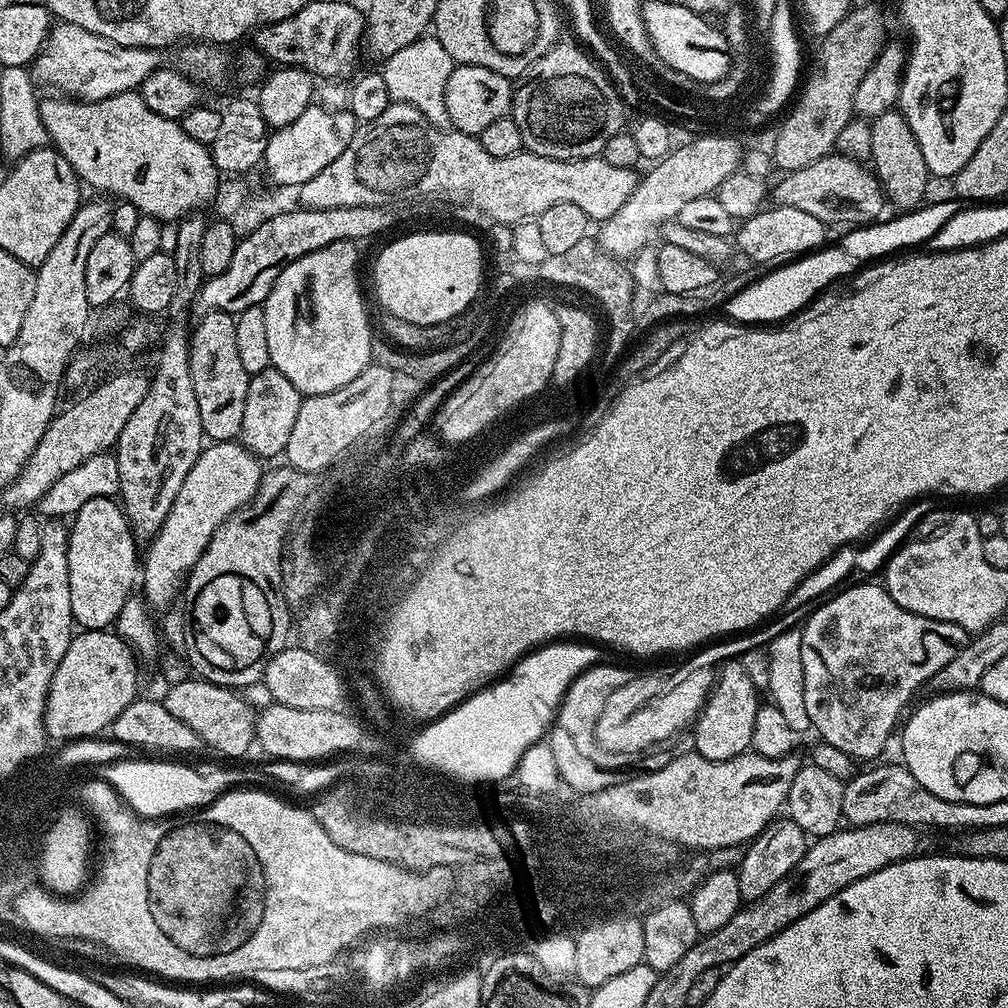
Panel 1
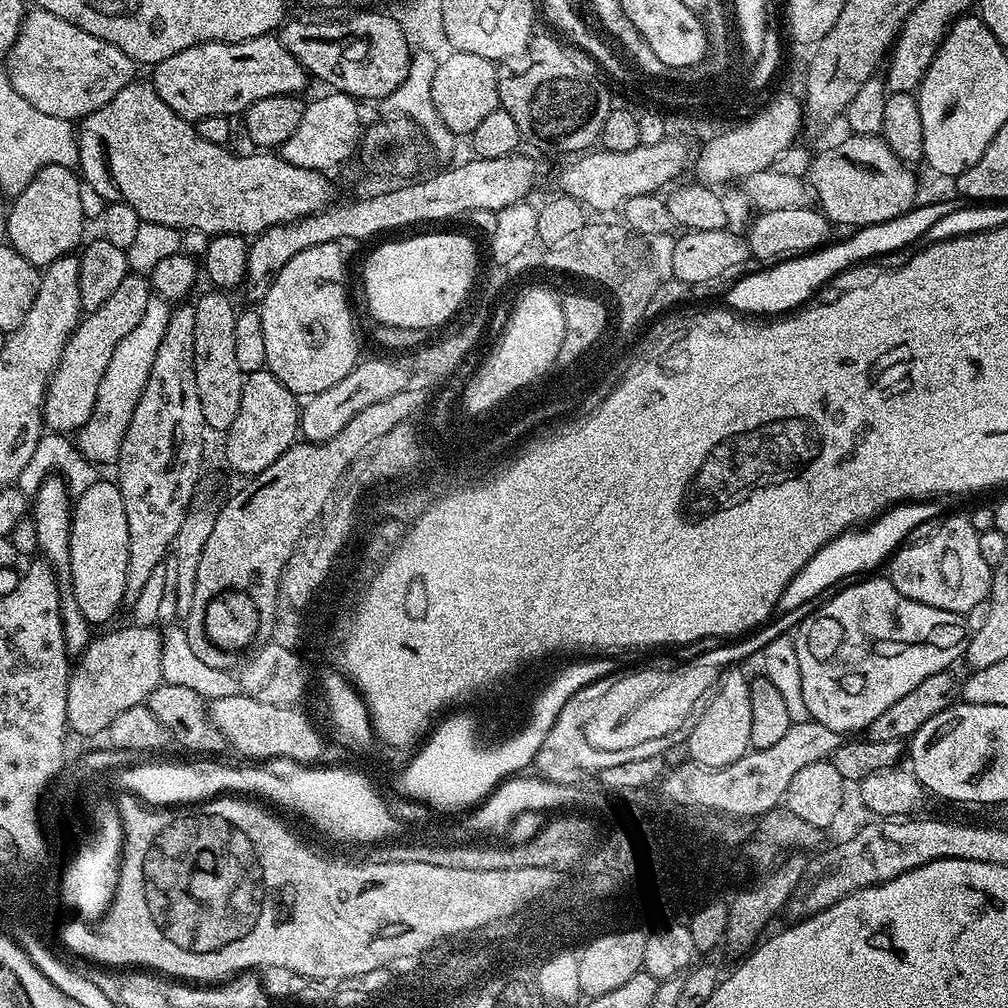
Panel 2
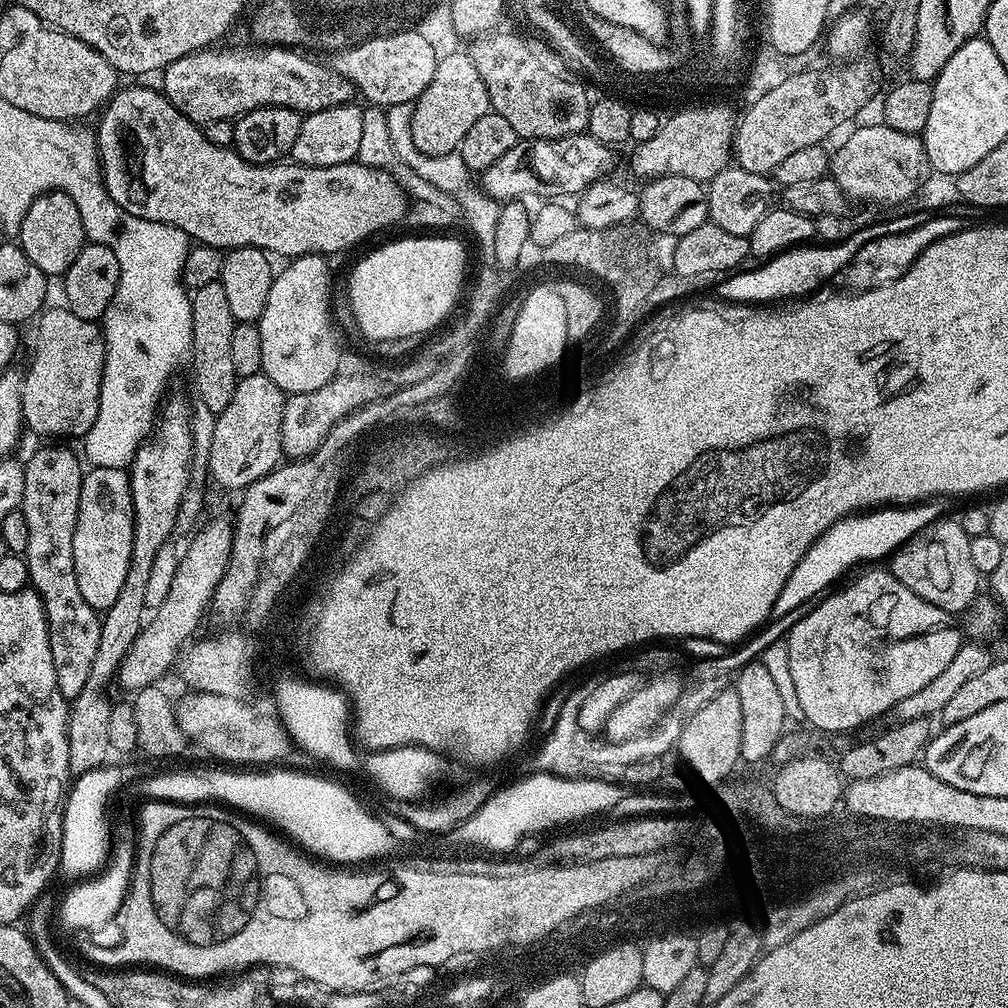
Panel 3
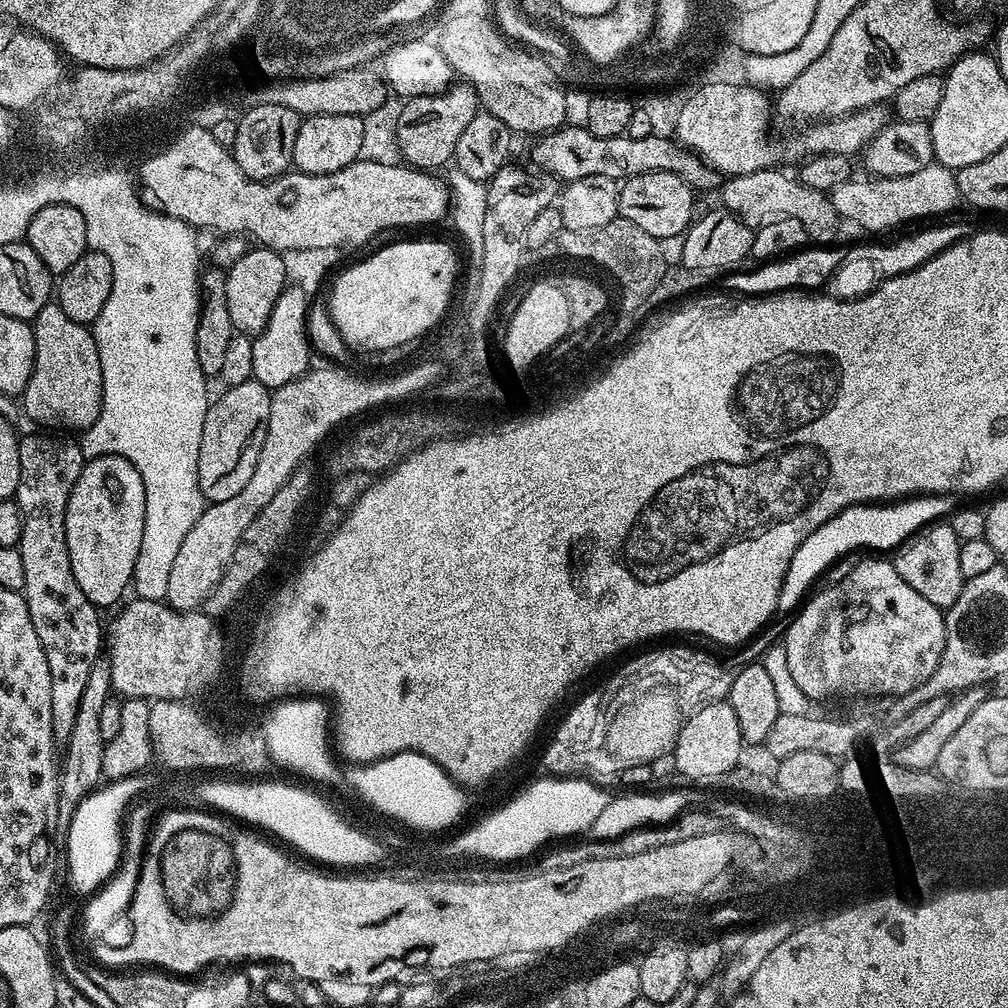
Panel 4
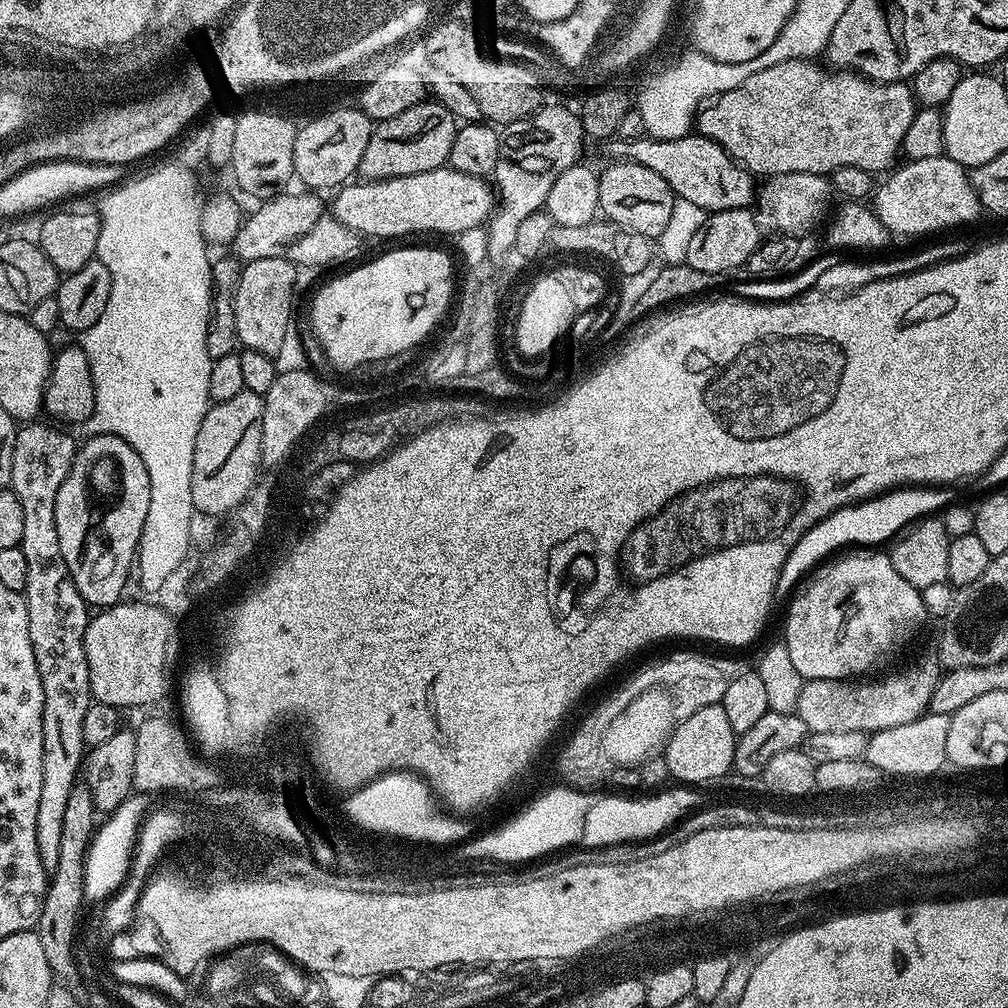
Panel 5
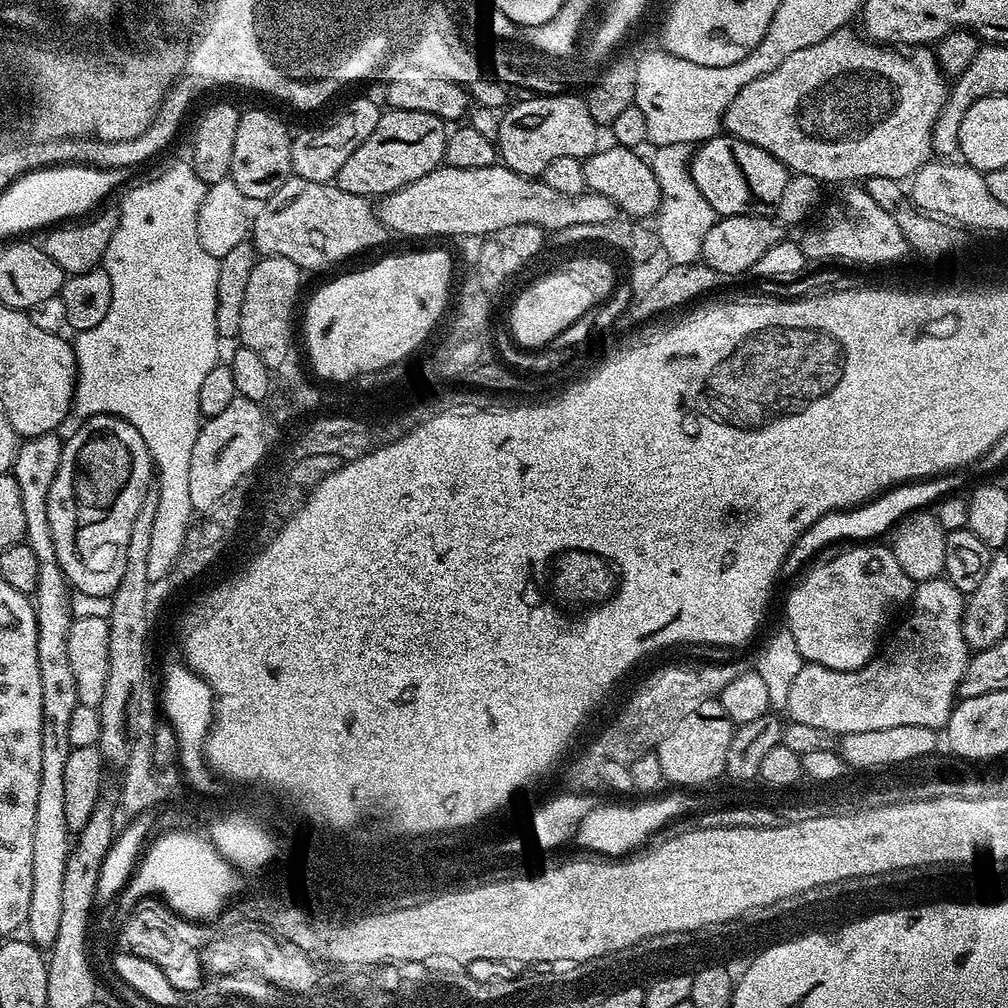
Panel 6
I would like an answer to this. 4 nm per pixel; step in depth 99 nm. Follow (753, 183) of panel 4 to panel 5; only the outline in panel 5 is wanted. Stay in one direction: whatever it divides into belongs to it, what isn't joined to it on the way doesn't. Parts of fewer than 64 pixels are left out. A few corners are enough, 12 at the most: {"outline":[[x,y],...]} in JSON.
{"outline":[[809,172],[769,177],[754,211],[763,231],[802,240],[834,189]]}

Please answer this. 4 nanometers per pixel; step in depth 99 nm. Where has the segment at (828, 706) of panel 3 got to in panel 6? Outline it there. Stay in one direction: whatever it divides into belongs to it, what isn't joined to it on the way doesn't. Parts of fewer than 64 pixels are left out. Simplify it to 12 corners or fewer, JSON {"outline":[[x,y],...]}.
{"outline":[[857,543],[784,600],[805,662],[866,667],[914,582]]}

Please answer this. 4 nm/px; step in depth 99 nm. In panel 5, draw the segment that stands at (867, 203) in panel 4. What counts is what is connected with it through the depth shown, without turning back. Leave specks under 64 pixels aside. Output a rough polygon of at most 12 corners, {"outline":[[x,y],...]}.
{"outline":[[947,154],[908,160],[874,192],[889,233],[924,236],[982,216]]}

